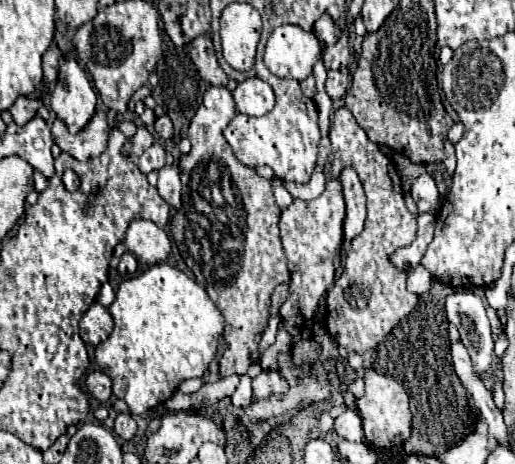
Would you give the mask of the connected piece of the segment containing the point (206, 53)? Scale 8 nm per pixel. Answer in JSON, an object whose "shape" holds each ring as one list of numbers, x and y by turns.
{"shape":[[201,34,193,42,189,42,189,56,199,70,199,76,205,82,213,86,227,86,227,74,219,66,213,50,213,42,207,34]]}

